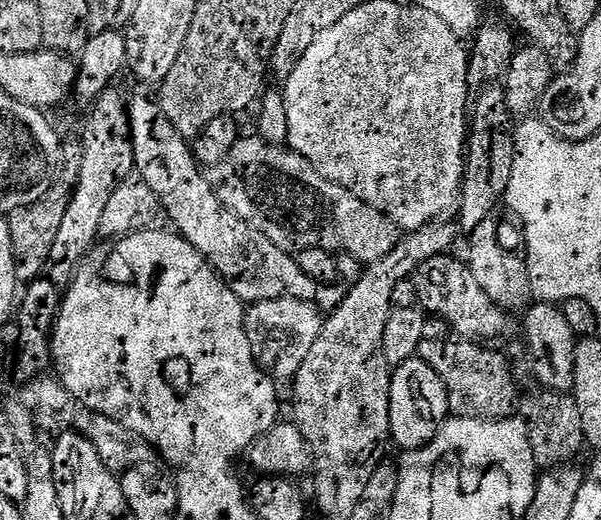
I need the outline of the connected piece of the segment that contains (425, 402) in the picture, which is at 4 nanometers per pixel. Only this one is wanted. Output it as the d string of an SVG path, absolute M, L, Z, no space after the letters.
M420 357L402 362L392 371L390 380L390 430L392 441L402 446L402 451L418 450L426 446L440 432L450 417L449 395L440 376Z

